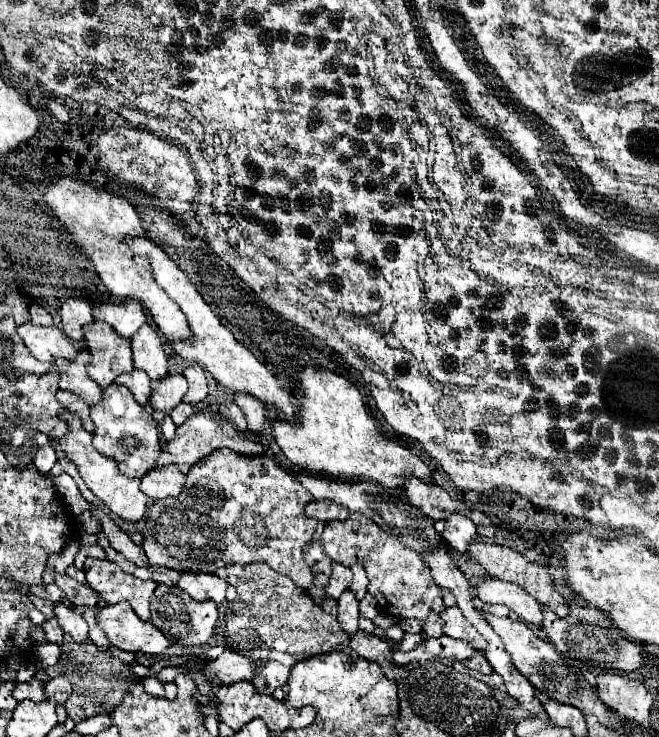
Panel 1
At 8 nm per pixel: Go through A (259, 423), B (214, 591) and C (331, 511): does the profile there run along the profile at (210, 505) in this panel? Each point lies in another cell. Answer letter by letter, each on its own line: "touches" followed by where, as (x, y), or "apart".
A: apart
B: touches (198, 573)
C: touches (307, 514)

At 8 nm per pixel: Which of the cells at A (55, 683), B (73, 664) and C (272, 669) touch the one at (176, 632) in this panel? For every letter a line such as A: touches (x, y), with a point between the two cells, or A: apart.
A: apart
B: apart
C: apart

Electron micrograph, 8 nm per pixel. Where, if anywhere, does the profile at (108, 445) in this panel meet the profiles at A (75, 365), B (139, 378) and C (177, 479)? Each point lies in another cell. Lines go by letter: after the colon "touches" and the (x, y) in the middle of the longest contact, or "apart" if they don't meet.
A: touches (99, 400)
B: touches (131, 394)
C: touches (147, 472)

